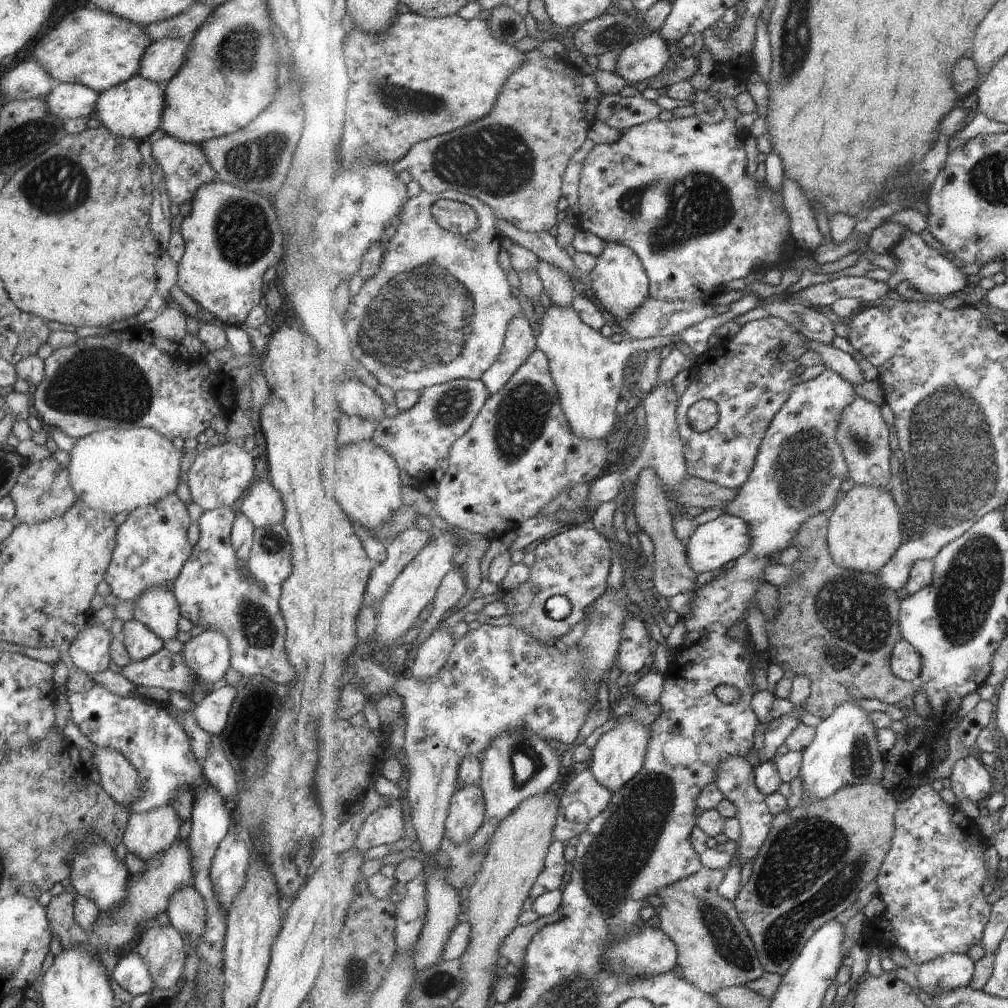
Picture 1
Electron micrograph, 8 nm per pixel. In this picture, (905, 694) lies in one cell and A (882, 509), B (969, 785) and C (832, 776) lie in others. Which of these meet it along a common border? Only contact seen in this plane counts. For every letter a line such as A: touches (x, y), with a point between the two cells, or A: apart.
A: touches (833, 556)
B: apart
C: touches (839, 706)

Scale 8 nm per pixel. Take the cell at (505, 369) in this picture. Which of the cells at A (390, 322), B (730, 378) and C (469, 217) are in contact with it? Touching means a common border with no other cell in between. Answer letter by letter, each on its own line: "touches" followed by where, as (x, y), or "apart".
A: touches (503, 345)
B: apart
C: apart

